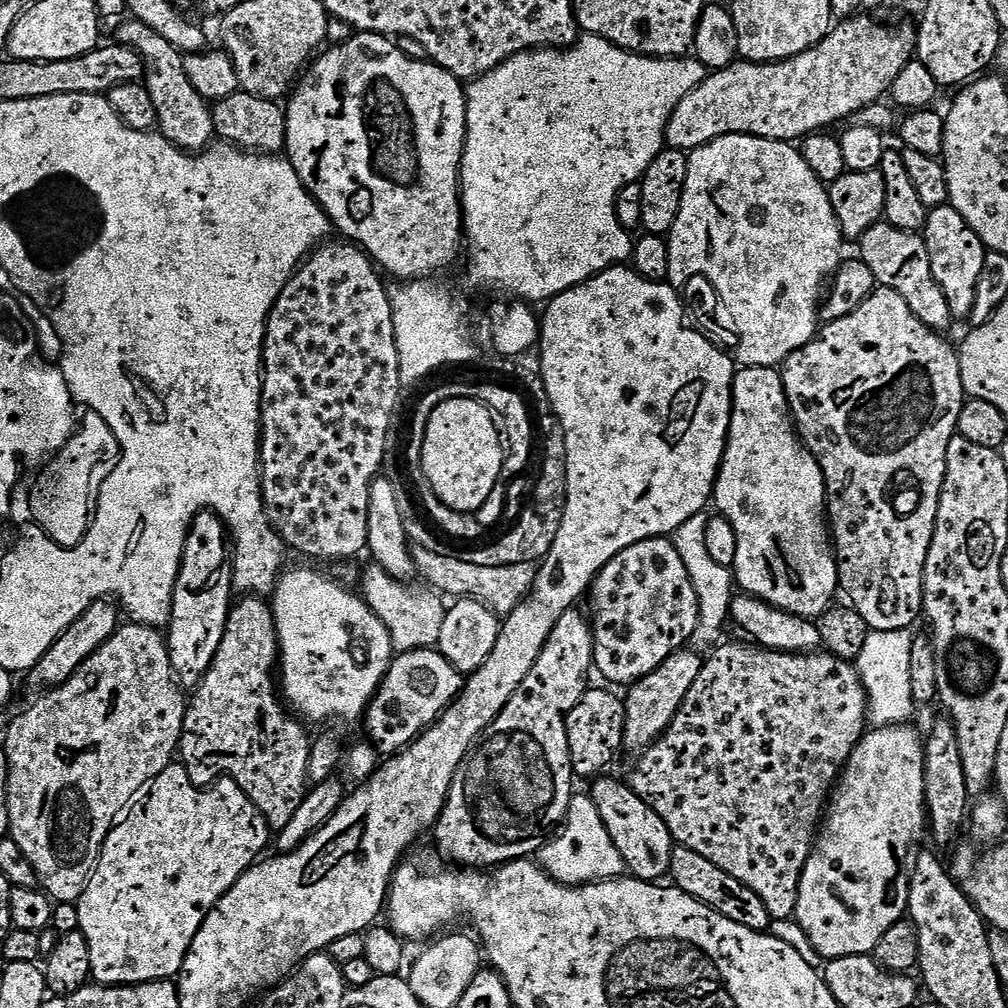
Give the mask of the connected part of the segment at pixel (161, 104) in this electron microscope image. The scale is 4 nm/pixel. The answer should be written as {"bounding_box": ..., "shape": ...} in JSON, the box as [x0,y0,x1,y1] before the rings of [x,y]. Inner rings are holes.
{"bounding_box":[118,19,216,154],"shape":[[[129,19],[127,23],[118,40],[144,59],[142,83],[150,90],[150,99],[154,102],[159,135],[189,154],[203,153],[216,136],[214,118],[209,101],[202,99],[194,86],[190,86],[190,78],[186,78],[185,53],[179,52],[173,44],[166,42],[166,38],[162,38],[162,34],[150,30],[150,26],[140,20]]]}

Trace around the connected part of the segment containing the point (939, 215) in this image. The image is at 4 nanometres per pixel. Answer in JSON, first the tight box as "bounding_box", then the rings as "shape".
{"bounding_box":[922,203,986,317],"shape":[[[949,203],[929,211],[922,235],[926,242],[926,250],[930,254],[932,273],[938,286],[942,286],[942,294],[950,306],[953,317],[971,317],[978,290],[978,278],[982,278],[986,251],[982,238],[974,234],[966,218],[962,218],[962,214],[958,214],[958,210]]]}

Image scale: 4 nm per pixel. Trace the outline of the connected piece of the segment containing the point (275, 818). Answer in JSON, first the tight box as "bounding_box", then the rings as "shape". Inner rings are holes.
{"bounding_box":[178,594,310,834],"shape":[[[256,594],[237,599],[228,613],[226,634],[222,634],[222,646],[218,646],[218,654],[214,654],[210,670],[206,670],[202,682],[187,701],[184,729],[178,749],[179,759],[190,774],[190,782],[198,786],[211,786],[221,778],[238,782],[240,789],[268,821],[269,829],[276,834],[290,823],[290,818],[294,818],[298,806],[302,806],[310,791],[310,737],[308,738],[308,732],[303,728],[305,725],[285,707],[278,695],[276,675],[279,658],[280,639],[276,633],[276,619],[271,603]]]}

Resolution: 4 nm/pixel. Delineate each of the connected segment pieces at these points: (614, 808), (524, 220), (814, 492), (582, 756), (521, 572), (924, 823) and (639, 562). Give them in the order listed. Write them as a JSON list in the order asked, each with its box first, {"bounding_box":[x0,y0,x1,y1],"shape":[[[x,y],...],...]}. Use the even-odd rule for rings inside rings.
[{"bounding_box":[590,774,674,882],"shape":[[[604,774],[591,781],[590,795],[598,814],[602,814],[602,822],[614,842],[618,852],[624,859],[624,867],[637,880],[660,882],[672,871],[672,849],[674,841],[666,822],[650,810],[642,798],[627,783]]]},{"bounding_box":[460,35,706,302],"shape":[[[581,35],[576,43],[567,50],[558,48],[529,48],[526,52],[514,54],[508,60],[504,60],[494,70],[490,70],[485,76],[478,77],[477,80],[471,81],[466,88],[466,138],[464,139],[464,157],[460,163],[460,206],[464,213],[464,234],[466,237],[466,260],[468,256],[468,276],[476,284],[481,284],[484,288],[493,288],[496,292],[509,292],[512,298],[519,298],[524,302],[533,302],[532,300],[541,300],[547,302],[552,300],[558,294],[562,294],[571,288],[577,288],[579,284],[584,284],[592,276],[604,272],[607,268],[614,268],[623,265],[632,259],[632,246],[634,243],[629,229],[624,228],[618,222],[616,217],[616,199],[618,194],[628,184],[634,184],[643,180],[646,170],[650,166],[650,162],[654,162],[654,158],[658,158],[658,154],[664,151],[666,147],[666,133],[668,131],[668,120],[674,114],[674,110],[678,106],[678,102],[682,102],[682,98],[686,98],[686,94],[690,94],[690,90],[694,90],[701,84],[706,75],[704,64],[695,58],[677,58],[674,56],[639,56],[637,52],[628,52],[624,48],[614,46],[606,38],[601,36]]]},{"bounding_box":[714,368,840,618],"shape":[[[745,368],[737,371],[732,383],[732,421],[728,431],[728,444],[724,448],[724,460],[720,463],[720,473],[716,476],[714,489],[714,508],[719,515],[727,519],[737,535],[737,556],[733,560],[732,568],[736,572],[736,580],[740,583],[739,591],[749,596],[756,596],[767,604],[786,610],[795,616],[807,616],[819,618],[833,607],[832,600],[838,596],[840,588],[840,567],[836,565],[836,550],[830,535],[830,521],[826,515],[826,489],[824,475],[818,466],[818,462],[812,457],[812,451],[804,445],[796,425],[792,418],[792,410],[788,406],[786,390],[784,389],[784,377],[776,368]]]},{"bounding_box":[566,686,626,777],"shape":[[[592,686],[584,691],[578,706],[574,706],[574,710],[570,710],[566,717],[572,770],[577,777],[599,777],[605,770],[611,769],[608,767],[611,766],[612,759],[618,754],[621,755],[624,747],[624,727],[626,726],[624,700],[616,697],[611,687],[603,687]]]},{"bounding_box":[412,547,537,616],"shape":[[[417,547],[412,552],[412,560],[418,576],[425,580],[437,593],[451,598],[467,598],[481,600],[486,607],[492,609],[497,616],[509,616],[522,603],[536,580],[537,569],[530,564],[518,566],[474,566],[474,562],[462,562],[458,554],[448,556],[447,551],[435,552]]]},{"bounding_box":[794,724,929,961],"shape":[[[892,724],[889,728],[873,727],[871,730],[865,731],[864,737],[856,743],[856,749],[844,763],[844,770],[841,772],[839,780],[836,781],[835,788],[832,789],[830,803],[826,808],[826,823],[817,835],[816,843],[800,879],[798,906],[794,917],[802,926],[802,930],[806,930],[806,934],[810,934],[810,942],[814,942],[814,950],[818,950],[818,954],[822,954],[825,961],[837,960],[843,956],[867,956],[875,953],[878,942],[882,942],[882,934],[886,934],[886,930],[890,930],[890,926],[905,919],[908,911],[908,884],[912,881],[914,867],[912,847],[923,836],[926,836],[926,829],[929,827],[928,806],[924,793],[926,786],[926,778],[924,777],[925,749],[925,737],[923,735],[920,737],[908,724]]]},{"bounding_box":[590,538,701,686],"shape":[[[668,538],[643,540],[622,550],[622,554],[613,558],[596,575],[590,589],[590,600],[591,596],[590,623],[594,638],[592,663],[595,671],[600,671],[609,680],[605,681],[612,686],[635,684],[637,680],[662,666],[666,658],[681,651],[687,645],[684,643],[695,634],[696,628],[701,627],[698,594],[694,590],[694,582],[686,570],[686,562],[682,562],[678,554],[675,543]]]}]

